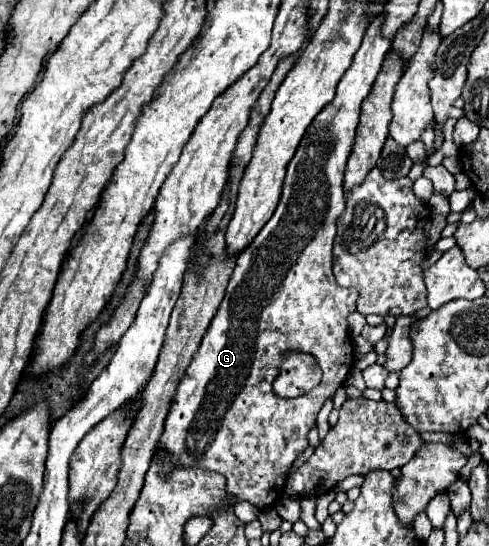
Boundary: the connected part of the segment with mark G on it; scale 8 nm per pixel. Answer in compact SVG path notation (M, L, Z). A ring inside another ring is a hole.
M376 16L368 26L362 46L354 54L350 68L336 88L334 100L308 126L292 162L288 164L284 190L276 212L250 242L248 250L244 250L244 254L240 254L236 260L224 302L212 318L212 326L208 326L208 334L204 334L204 342L200 342L200 350L196 352L196 358L192 358L172 398L164 432L156 448L164 450L164 458L160 458L162 478L168 476L168 470L176 470L176 466L214 470L228 478L226 500L230 504L246 500L258 510L272 508L284 494L288 470L308 448L308 430L316 424L322 404L336 392L338 386L344 384L354 364L354 348L352 338L348 336L346 318L356 310L358 290L336 284L332 274L332 244L336 236L336 220L344 212L346 202L342 180L346 160L354 144L360 104L370 94L382 60L390 50L390 40L382 36L380 22L382 18ZM284 350L300 350L314 356L324 374L322 384L300 398L284 400L274 396L272 382L278 376Z

